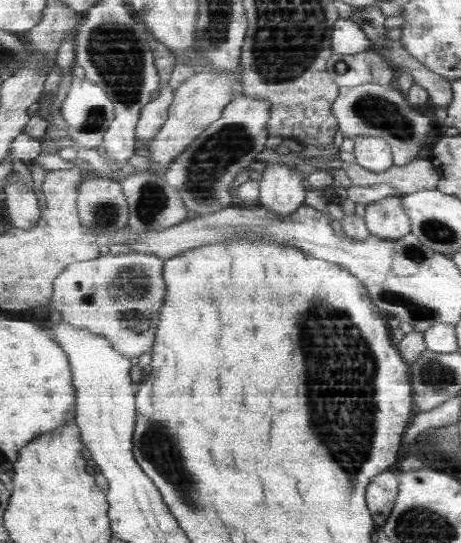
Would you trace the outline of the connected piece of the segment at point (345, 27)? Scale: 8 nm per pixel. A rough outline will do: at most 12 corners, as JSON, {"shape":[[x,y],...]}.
{"shape":[[350,18],[334,27],[335,53],[355,55],[372,48],[363,27]]}

